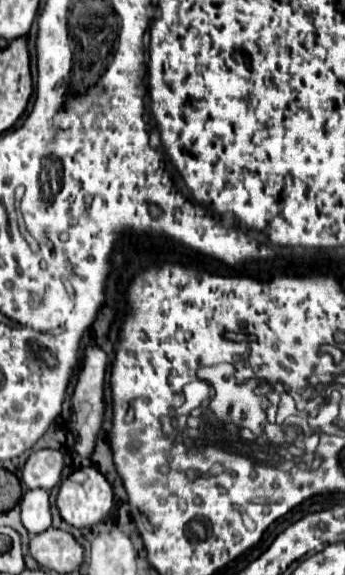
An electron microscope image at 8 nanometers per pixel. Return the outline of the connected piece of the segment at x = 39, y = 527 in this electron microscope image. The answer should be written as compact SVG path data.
M43 489L25 491L21 501L21 523L29 531L29 535L43 533L51 527L51 507L49 507L49 495Z

